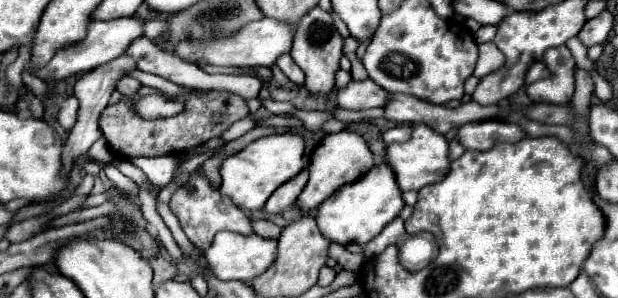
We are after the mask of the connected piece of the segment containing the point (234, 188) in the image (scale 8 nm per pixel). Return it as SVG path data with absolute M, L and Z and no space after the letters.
M272 134L268 138L250 142L244 150L222 162L220 194L230 198L240 208L260 210L280 184L284 184L304 168L302 156L304 156L304 138L298 134Z

